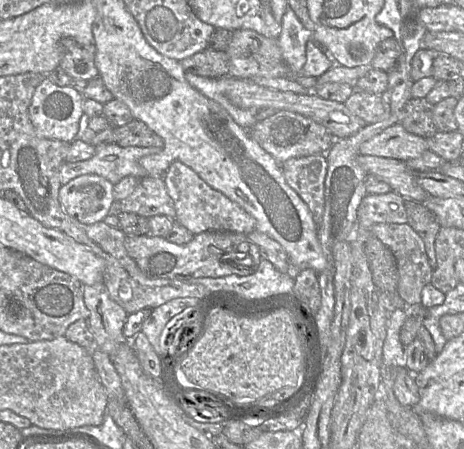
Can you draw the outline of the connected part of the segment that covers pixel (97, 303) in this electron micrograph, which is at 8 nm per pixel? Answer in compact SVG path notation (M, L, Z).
M104 282L94 285L84 285L84 302L90 312L87 321L94 336L94 345L110 355L116 347L128 340L123 334L128 313L110 297Z

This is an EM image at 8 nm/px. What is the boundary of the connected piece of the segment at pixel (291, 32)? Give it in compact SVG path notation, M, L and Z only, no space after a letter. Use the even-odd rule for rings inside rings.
M288 6L282 18L282 29L278 37L282 58L290 70L290 77L301 74L306 62L306 44L313 33L306 29Z

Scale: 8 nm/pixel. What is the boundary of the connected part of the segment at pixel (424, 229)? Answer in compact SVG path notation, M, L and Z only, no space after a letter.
M405 200L407 223L422 238L432 270L437 266L435 240L441 228L436 216L422 202Z

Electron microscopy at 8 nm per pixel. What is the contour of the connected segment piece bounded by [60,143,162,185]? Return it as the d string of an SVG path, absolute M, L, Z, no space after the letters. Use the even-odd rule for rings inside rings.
M116 143L98 144L95 154L88 160L64 162L60 167L60 183L67 184L72 179L85 174L97 174L117 184L123 177L142 179L147 176L139 160L147 155L159 153L162 149L154 146L121 147Z

